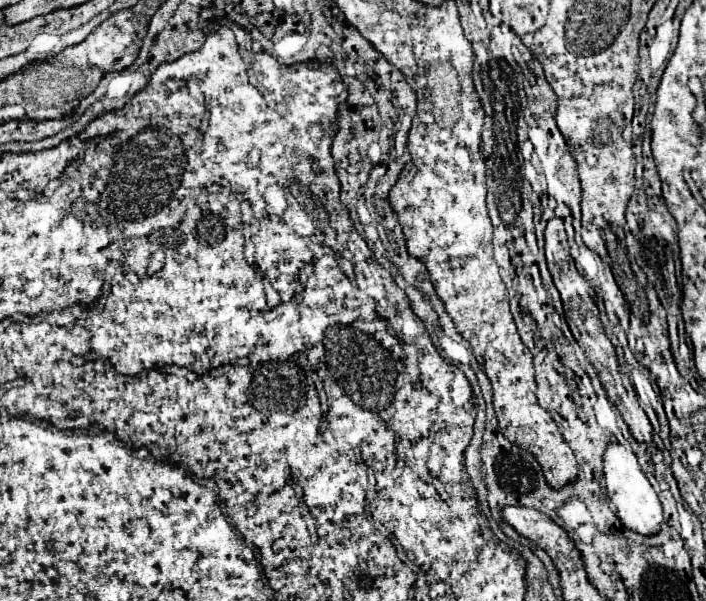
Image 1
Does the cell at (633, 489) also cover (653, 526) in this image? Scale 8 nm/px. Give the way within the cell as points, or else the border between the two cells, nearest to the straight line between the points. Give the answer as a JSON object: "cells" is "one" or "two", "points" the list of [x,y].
{"cells":"one","points":[[640,508]]}

